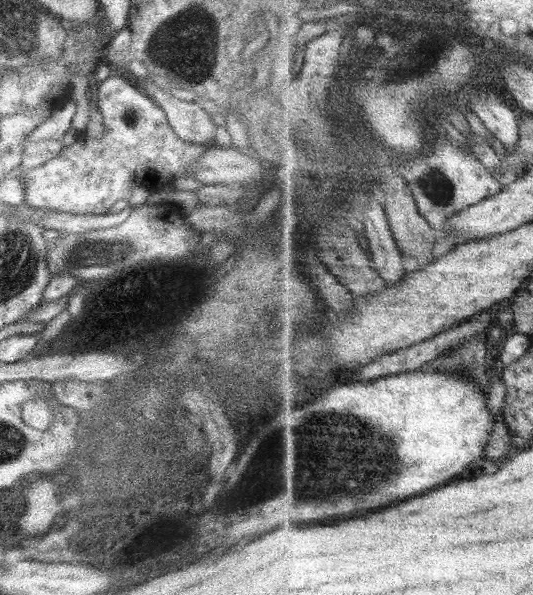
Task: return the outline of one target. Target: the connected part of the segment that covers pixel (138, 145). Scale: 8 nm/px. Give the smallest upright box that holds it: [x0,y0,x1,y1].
[16,72,206,215]

